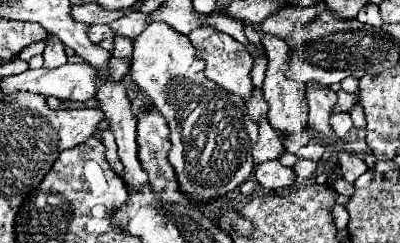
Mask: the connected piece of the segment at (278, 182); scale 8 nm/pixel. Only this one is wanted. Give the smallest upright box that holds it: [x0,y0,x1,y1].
[255,160,295,190]

